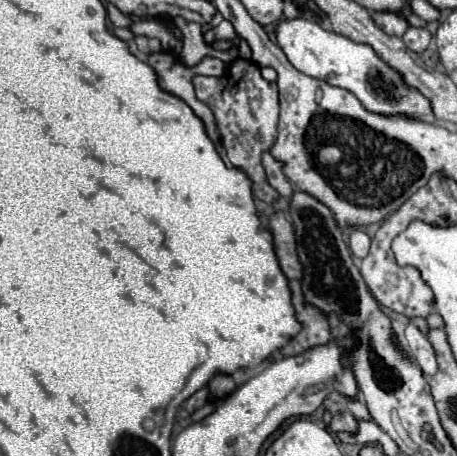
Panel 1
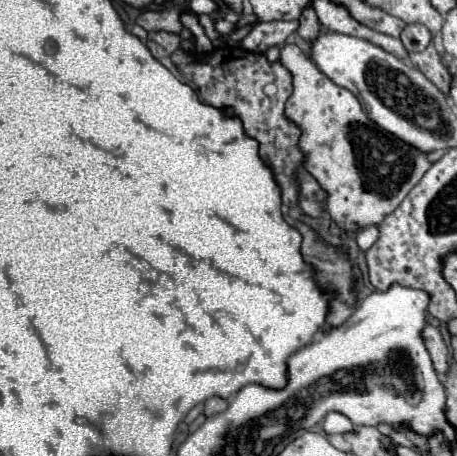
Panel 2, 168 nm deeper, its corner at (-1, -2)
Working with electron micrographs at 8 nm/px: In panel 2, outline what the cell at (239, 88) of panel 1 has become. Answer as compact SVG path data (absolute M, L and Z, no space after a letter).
M215 47L209 53L187 53L177 49L171 55L177 73L197 87L201 99L213 107L225 107L229 115L237 115L243 121L245 133L261 143L261 157L273 169L277 183L283 191L283 205L293 207L299 203L299 179L297 169L305 161L305 153L299 149L301 129L297 123L285 117L285 101L289 99L293 85L291 73L279 63L269 63L265 53L251 53L241 47Z

